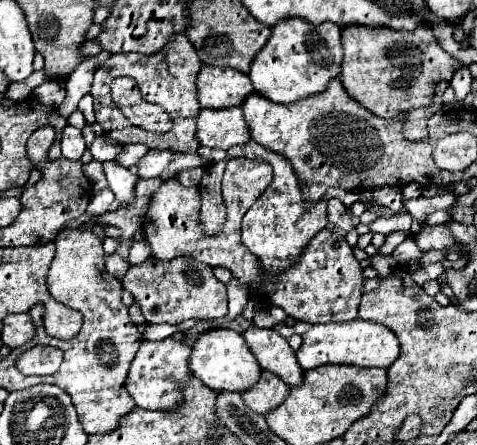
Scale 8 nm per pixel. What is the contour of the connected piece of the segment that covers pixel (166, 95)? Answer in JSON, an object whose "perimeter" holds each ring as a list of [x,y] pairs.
{"perimeter":[[[181,33],[173,35],[167,45],[153,53],[153,55],[141,55],[141,53],[117,53],[111,55],[97,71],[95,71],[95,79],[93,79],[93,87],[91,87],[91,95],[93,99],[109,99],[109,85],[117,75],[131,75],[137,85],[139,91],[143,95],[145,101],[149,103],[157,103],[161,105],[173,121],[173,129],[169,133],[149,133],[143,129],[115,129],[115,131],[107,131],[105,135],[109,135],[113,141],[119,141],[121,145],[129,145],[129,143],[143,143],[149,149],[171,149],[171,151],[181,151],[181,153],[191,153],[197,151],[199,143],[195,139],[195,115],[199,113],[199,101],[195,95],[195,75],[201,69],[201,61],[195,53],[195,49],[191,47],[189,39]]]}

